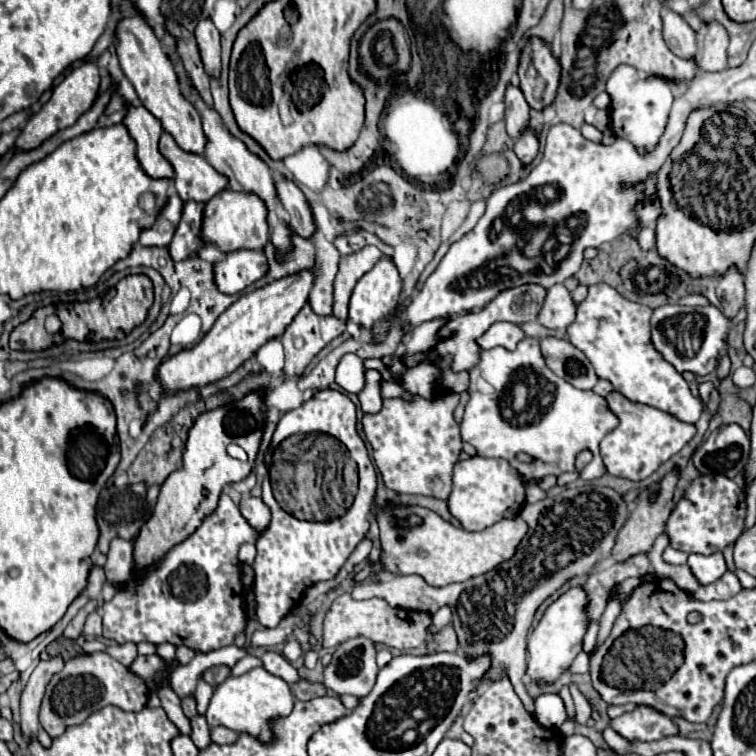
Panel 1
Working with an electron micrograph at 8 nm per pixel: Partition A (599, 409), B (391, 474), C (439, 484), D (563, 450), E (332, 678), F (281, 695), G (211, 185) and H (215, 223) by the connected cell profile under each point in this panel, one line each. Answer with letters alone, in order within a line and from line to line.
A D
B C
E
F
G
H

